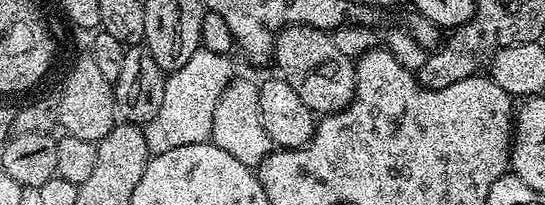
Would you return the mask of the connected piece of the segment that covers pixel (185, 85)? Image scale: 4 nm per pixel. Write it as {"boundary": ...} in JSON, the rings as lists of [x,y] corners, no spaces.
{"boundary":[[[203,47],[190,57],[182,68],[171,72],[166,77],[165,96],[156,117],[145,124],[149,152],[158,153],[178,145],[200,144],[207,142],[212,136],[214,108],[225,87],[234,77],[230,59],[216,54]]]}

